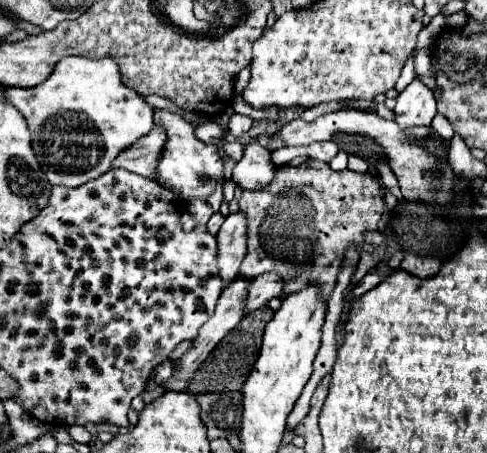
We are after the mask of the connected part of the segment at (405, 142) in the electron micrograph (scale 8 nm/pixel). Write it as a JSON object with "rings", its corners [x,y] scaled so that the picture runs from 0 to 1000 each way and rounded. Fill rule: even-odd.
{"rings":[[[700,238],[692,247],[655,256],[643,269],[626,269],[618,260],[585,274],[573,291],[569,291],[589,322],[622,322],[622,318],[639,318],[639,313],[663,313],[663,309],[680,309],[688,296],[737,296],[737,300],[754,300],[766,305],[774,318],[782,318],[795,336],[795,344],[803,349],[803,375],[811,380],[819,411],[823,411],[823,428],[832,442],[848,446],[848,442],[869,442],[881,450],[906,450],[918,455],[926,450],[930,424],[926,411],[934,402],[934,384],[930,371],[918,358],[897,353],[889,340],[881,340],[877,331],[869,331],[856,313],[864,309],[864,296],[873,296],[869,283],[848,283],[840,291],[823,287],[807,265],[786,265],[762,247],[737,247],[725,238]]]}

